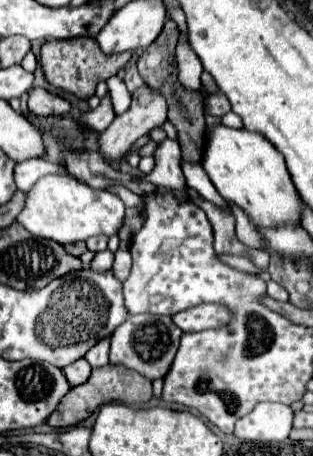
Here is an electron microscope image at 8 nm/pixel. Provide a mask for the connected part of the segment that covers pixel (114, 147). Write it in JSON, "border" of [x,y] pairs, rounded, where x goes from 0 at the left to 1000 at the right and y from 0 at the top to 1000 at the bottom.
{"border":[[[454,186],[441,191],[428,204],[422,204],[422,230],[403,248],[390,252],[371,252],[371,261],[351,270],[351,279],[319,296],[319,331],[339,349],[351,353],[383,353],[396,331],[409,331],[454,296],[479,292],[492,279],[518,279],[518,270],[530,265],[530,243],[537,243],[537,230],[530,230],[530,217],[511,200],[473,191],[473,186]]]}

